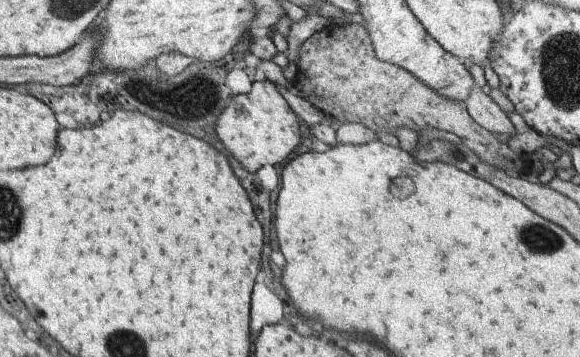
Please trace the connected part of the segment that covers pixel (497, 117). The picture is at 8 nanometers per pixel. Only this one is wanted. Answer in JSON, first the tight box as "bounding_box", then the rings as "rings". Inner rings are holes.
{"bounding_box":[464,86,518,138],"rings":[[[476,86],[464,103],[474,122],[492,134],[506,134],[510,138],[518,134],[508,115],[479,86]]]}

